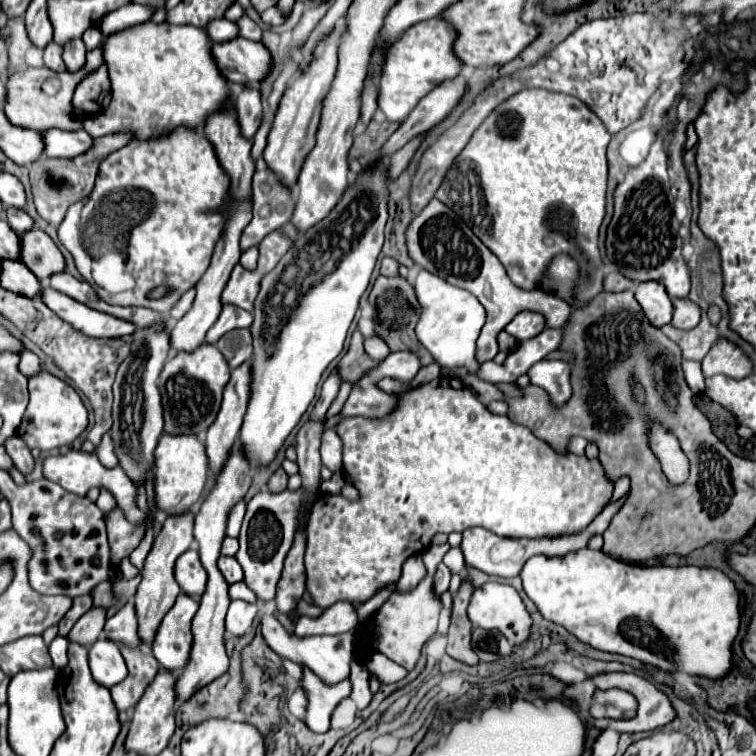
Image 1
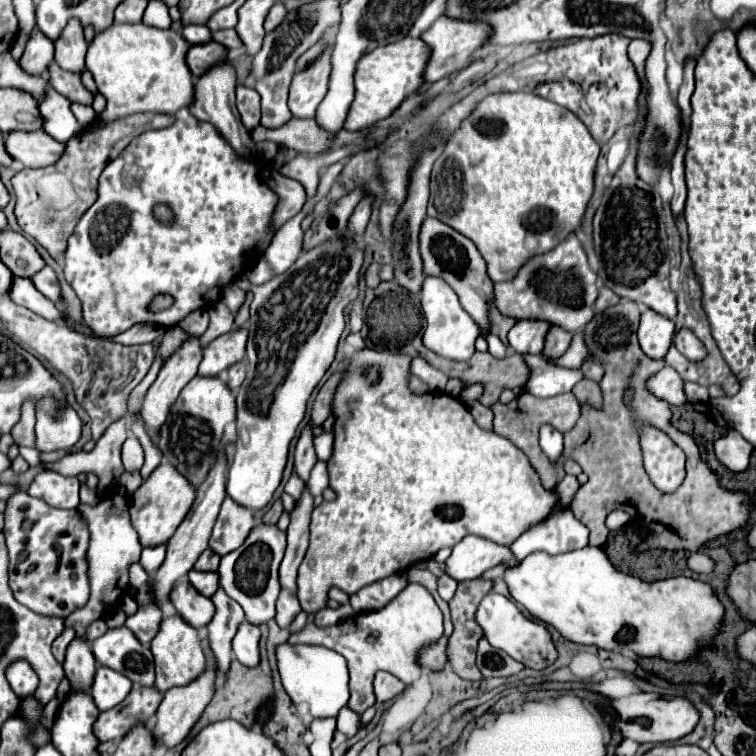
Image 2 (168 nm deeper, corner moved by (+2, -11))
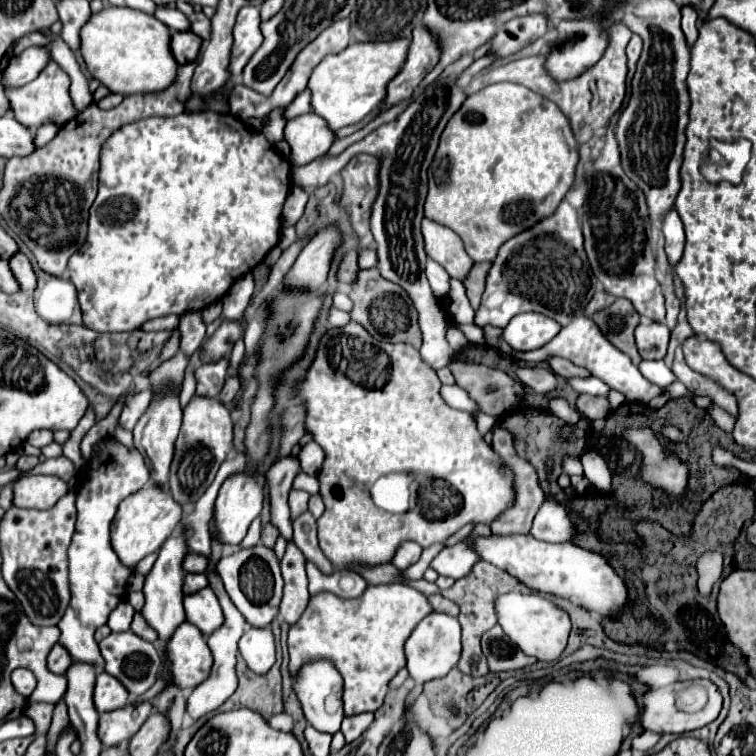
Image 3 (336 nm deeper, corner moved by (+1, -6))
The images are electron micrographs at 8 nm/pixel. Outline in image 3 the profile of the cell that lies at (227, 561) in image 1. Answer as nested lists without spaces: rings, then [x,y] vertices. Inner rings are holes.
[[[187,573],[185,583],[183,583],[183,593],[191,595],[191,593],[207,587],[207,583],[209,583],[207,575],[203,575],[203,573]]]

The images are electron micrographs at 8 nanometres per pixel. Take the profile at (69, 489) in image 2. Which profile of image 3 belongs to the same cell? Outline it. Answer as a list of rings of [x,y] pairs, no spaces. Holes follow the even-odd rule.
[[[27,475],[13,483],[13,505],[49,509],[69,491],[67,483],[53,475]]]

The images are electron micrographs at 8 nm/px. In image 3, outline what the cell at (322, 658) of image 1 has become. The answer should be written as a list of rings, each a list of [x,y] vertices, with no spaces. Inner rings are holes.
[[[317,661],[311,665],[305,665],[303,671],[295,677],[293,689],[303,705],[303,713],[307,721],[321,733],[335,735],[343,721],[343,679],[339,677],[339,671],[329,661]]]

